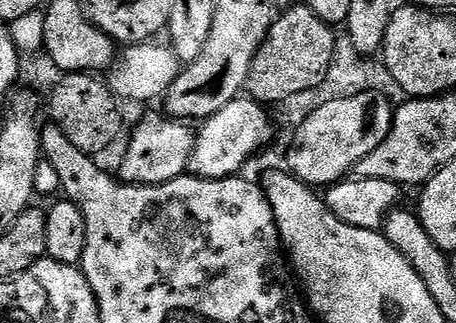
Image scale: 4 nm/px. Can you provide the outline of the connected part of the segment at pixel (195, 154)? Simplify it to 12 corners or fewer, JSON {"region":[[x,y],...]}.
{"region":[[239,95],[194,134],[189,172],[233,177],[274,133]]}

